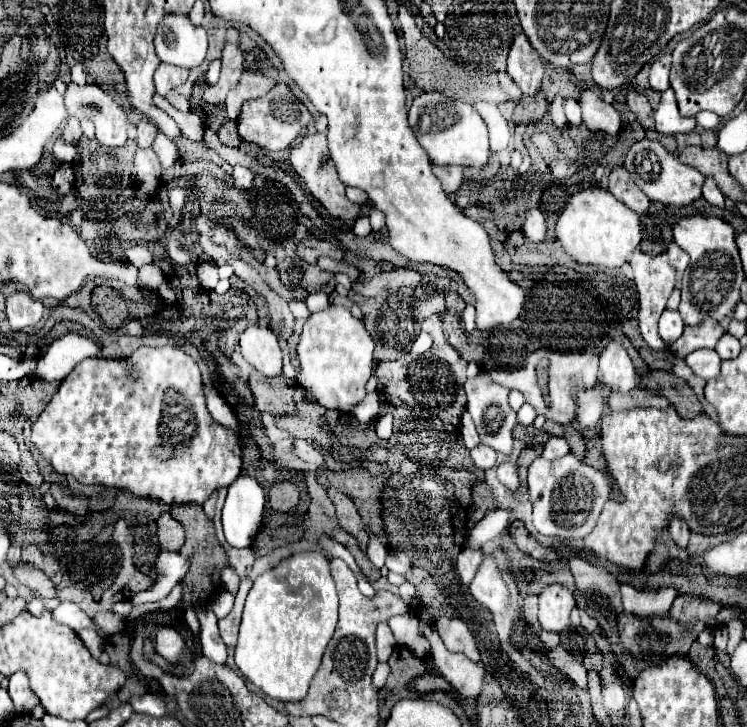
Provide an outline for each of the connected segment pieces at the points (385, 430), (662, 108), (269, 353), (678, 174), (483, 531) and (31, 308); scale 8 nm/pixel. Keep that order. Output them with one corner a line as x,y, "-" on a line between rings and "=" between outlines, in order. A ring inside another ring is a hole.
391,413
381,415
381,417
377,419
375,427
377,427
377,437
379,437
379,439
389,439
393,433
393,415
391,415
=
667,89
661,93
661,103
655,111
655,127
659,133
667,133
667,135
693,133
697,127
697,121
679,115
679,109
675,103
675,93
673,93
673,89
=
251,325
241,333
239,347
243,357
263,375
275,377
281,375
281,349
275,333
269,327
=
643,139
643,141
635,143
635,145
629,149
627,157
625,157
625,167
627,167
627,171
633,175
635,183
647,193
647,197
649,197
651,201
659,201
659,203
665,203
665,205
677,205
677,207
681,207
681,205
689,205
689,203
693,203
693,201
697,201
697,199
701,197
701,187
703,187
703,183
705,183
705,177
703,177
697,169
679,163
679,159
677,159
673,153
669,153
659,141
-
639,153
655,153
655,155
657,155
659,165
661,165
661,173
659,173
655,179
645,181
645,179
641,179
639,173
635,171
635,157
637,157
=
496,509
485,515
481,523
477,523
469,537
467,537
467,547
469,549
483,549
487,541
491,541
495,535
503,529
508,528
512,523
511,509
=
15,291
5,299
5,313
13,331
23,331
25,327
37,325
43,317
43,303
33,299
27,291

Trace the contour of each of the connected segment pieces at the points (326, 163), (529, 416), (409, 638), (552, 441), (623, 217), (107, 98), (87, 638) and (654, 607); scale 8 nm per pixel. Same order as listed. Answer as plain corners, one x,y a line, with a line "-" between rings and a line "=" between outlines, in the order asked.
315,133
315,135
307,135
295,149
291,149
289,155
289,163
293,167
293,171
303,179
305,187
311,191
311,195
329,211
331,217
349,221
349,219
357,219
361,207
351,203
345,197
345,185
339,181
335,165
331,161
331,157
327,155
327,141
325,141
325,133
=
525,403
525,405
519,409
519,413
517,413
517,421
519,421
521,425
531,425
531,423
535,421
535,417
537,417
537,411
535,411
529,403
=
405,613
405,615
391,617
391,619
387,621
387,625
391,627
397,643
409,647
409,649
415,653
415,657
419,657
419,659
431,657
431,647
429,647
427,639
421,639
419,619
417,619
415,615
=
549,437
549,441
543,445
543,457
553,461
553,459
559,459
563,455
569,453
569,445
567,445
567,439
565,437
=
589,187
577,191
557,219
557,241
579,263
595,267
621,267
641,241
639,215
619,203
607,189
=
69,83
67,91
65,91
65,107
71,117
91,119
95,123
95,137
101,145
105,145
105,147
123,147
125,145
125,141
127,141
127,115
121,109
121,105
101,87
95,87
95,85
79,87
75,83
=
79,629
79,631
77,631
77,635
79,635
79,639
83,639
83,643
89,647
89,651
93,653
93,657
95,657
95,659
99,659
103,639
101,639
93,629
=
621,583
621,601
627,613
637,615
665,615
677,597
673,587
660,588
659,591
641,591
633,585

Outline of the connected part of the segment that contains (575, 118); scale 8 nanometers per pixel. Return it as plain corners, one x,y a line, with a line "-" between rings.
569,97
569,99
565,99
565,115
567,115
567,121
571,123
571,125
578,126
581,123
581,109
579,109
579,103
577,103
577,99
573,99
573,97

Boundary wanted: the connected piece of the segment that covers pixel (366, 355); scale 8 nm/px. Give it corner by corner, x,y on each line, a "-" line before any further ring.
329,305
323,311
311,313
301,331
297,357
301,361
299,385
313,393
319,405
325,409
351,411
363,401
365,385
373,373
373,339
347,307

